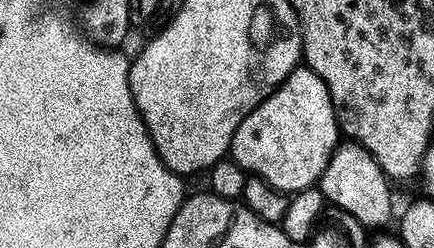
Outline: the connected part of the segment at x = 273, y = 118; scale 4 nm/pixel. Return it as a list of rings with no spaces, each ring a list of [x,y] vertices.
[[[301,65],[244,118],[242,125],[238,125],[232,138],[230,158],[245,172],[265,179],[278,190],[295,193],[319,184],[320,174],[336,150],[341,135],[336,122],[336,106],[322,77]]]

